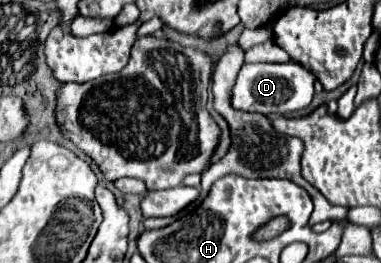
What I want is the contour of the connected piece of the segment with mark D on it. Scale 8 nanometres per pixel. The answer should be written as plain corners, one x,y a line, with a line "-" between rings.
295,61
287,63
245,63
237,75
237,81
233,85
231,93
231,105
239,111
249,113
291,113
309,107
313,99
313,83
315,75
307,71
303,65

